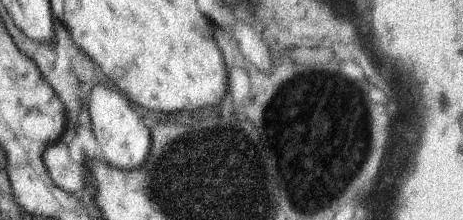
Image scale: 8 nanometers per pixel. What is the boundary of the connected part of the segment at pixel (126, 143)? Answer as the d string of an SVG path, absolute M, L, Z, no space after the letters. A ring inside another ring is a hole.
M98 83L92 87L89 95L88 113L96 142L109 165L124 171L142 167L142 161L150 155L152 137L142 117L130 99L111 84Z

